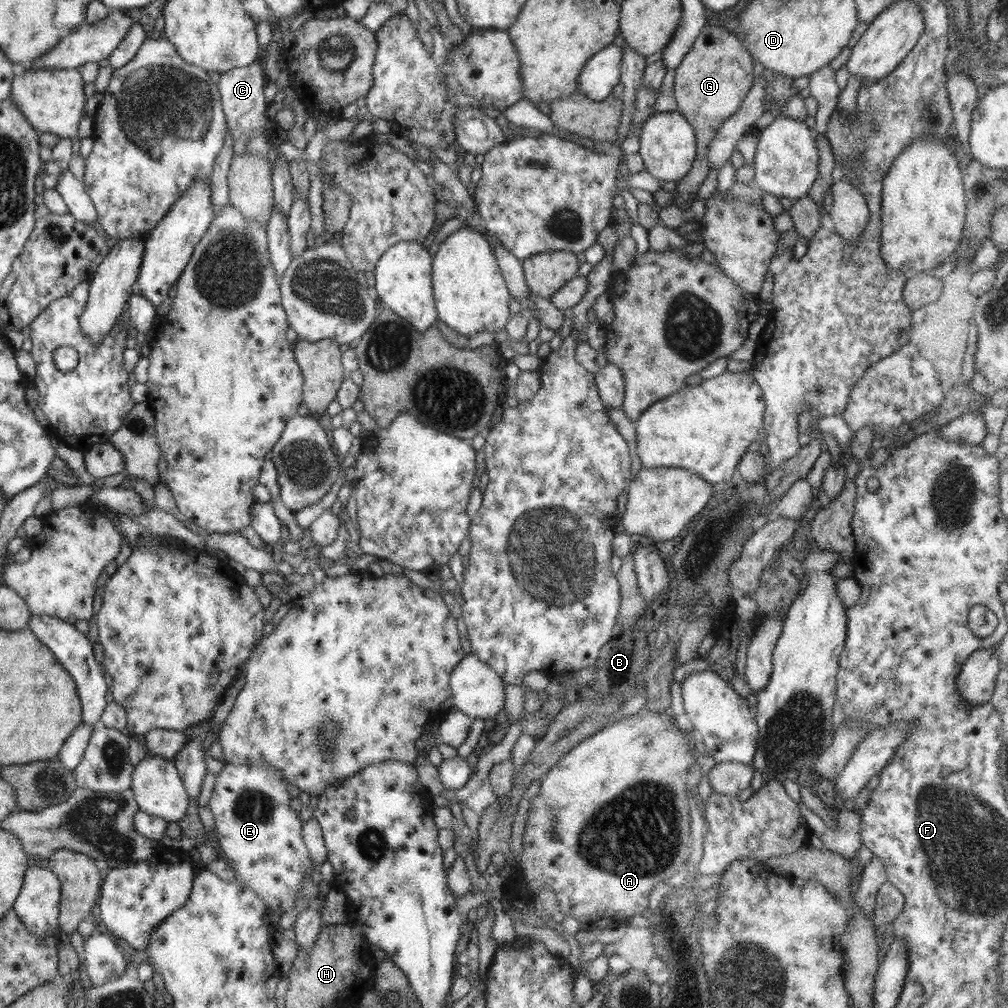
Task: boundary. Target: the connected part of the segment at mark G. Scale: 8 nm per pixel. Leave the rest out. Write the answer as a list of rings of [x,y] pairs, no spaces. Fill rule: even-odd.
[[[706,24],[682,59],[680,66],[675,68],[674,98],[677,110],[688,124],[694,127],[697,146],[697,155],[688,175],[677,182],[676,196],[674,196],[674,206],[677,208],[687,210],[695,202],[695,194],[709,172],[709,160],[705,153],[709,142],[716,136],[721,124],[740,108],[755,81],[752,58],[736,31],[728,31],[716,24]]]

